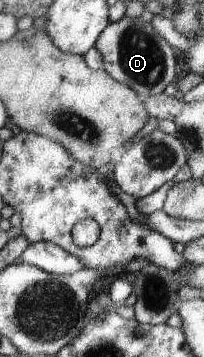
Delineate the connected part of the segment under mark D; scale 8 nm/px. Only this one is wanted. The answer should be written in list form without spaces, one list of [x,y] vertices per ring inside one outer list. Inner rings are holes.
[[[125,17],[111,23],[101,34],[95,48],[103,57],[103,69],[107,70],[115,80],[133,88],[143,98],[162,94],[177,76],[176,48],[165,41],[165,38],[151,26],[149,20]]]

